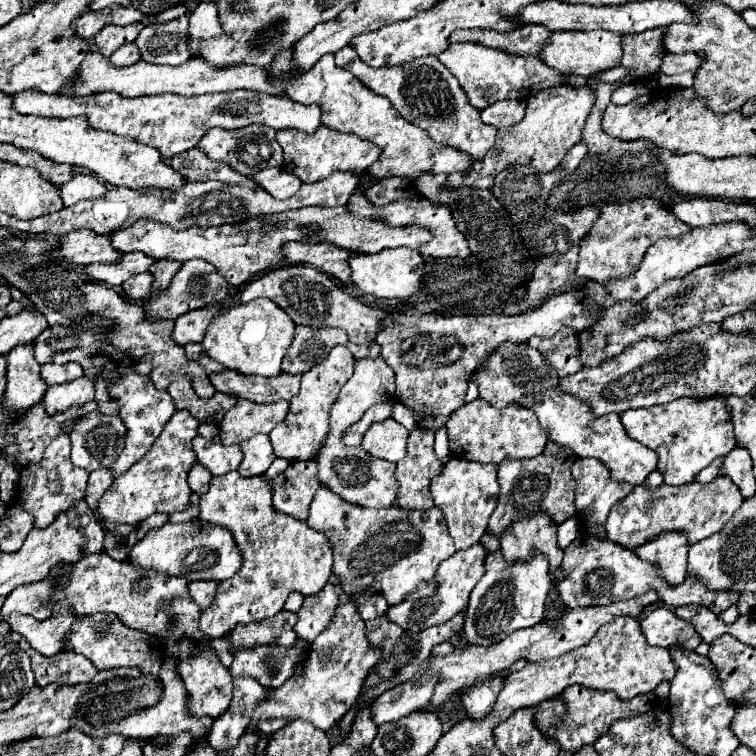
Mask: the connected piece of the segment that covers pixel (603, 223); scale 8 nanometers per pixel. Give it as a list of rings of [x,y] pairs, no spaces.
[[[638,198],[626,200],[616,204],[604,204],[600,208],[600,218],[594,222],[594,228],[582,238],[580,252],[578,252],[578,266],[576,274],[586,280],[596,280],[606,284],[608,280],[626,278],[636,272],[640,258],[644,258],[646,250],[662,236],[682,236],[688,232],[690,226],[678,220],[672,210],[664,206],[660,200],[652,198]]]

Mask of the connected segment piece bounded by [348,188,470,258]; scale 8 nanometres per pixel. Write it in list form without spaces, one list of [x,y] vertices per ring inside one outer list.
[[[358,188],[348,202],[348,210],[354,216],[376,216],[382,222],[388,222],[390,226],[426,226],[430,228],[430,232],[434,234],[434,238],[420,246],[420,254],[422,256],[432,256],[432,258],[468,258],[470,256],[470,248],[468,248],[468,240],[464,238],[464,234],[460,230],[456,230],[454,218],[452,218],[452,210],[446,204],[432,204],[428,198],[404,198],[398,202],[392,202],[388,206],[376,208],[374,204],[368,204],[362,188]]]

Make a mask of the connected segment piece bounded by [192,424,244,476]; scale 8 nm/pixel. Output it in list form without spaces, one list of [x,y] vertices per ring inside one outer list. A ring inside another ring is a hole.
[[[200,424],[198,436],[194,438],[194,452],[198,462],[212,472],[212,476],[222,476],[238,470],[244,454],[240,446],[224,446],[218,438],[218,428],[212,424]]]

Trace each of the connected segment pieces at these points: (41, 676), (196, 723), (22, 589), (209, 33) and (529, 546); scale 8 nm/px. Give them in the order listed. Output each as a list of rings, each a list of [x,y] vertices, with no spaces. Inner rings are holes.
[[[24,638],[18,644],[32,658],[32,670],[34,670],[38,686],[48,686],[54,682],[66,684],[66,686],[84,684],[84,682],[90,682],[98,672],[88,658],[76,652],[60,652],[56,656],[46,658],[38,654]]]
[[[164,656],[162,666],[160,666],[160,680],[164,682],[164,696],[160,698],[160,704],[152,706],[152,708],[142,708],[140,712],[132,712],[132,716],[126,716],[124,720],[118,720],[116,724],[106,724],[106,726],[92,726],[86,720],[72,720],[70,728],[76,728],[88,736],[108,736],[108,734],[120,734],[120,736],[128,736],[134,740],[148,740],[148,738],[156,738],[156,736],[178,736],[184,730],[192,730],[194,738],[202,738],[208,734],[210,726],[214,720],[204,718],[204,720],[194,720],[192,716],[188,716],[186,708],[186,692],[184,692],[184,682],[180,680],[180,676],[176,674],[174,666],[176,662],[170,662],[172,658]],[[170,682],[170,684],[168,684]]]
[[[48,578],[36,584],[18,586],[4,602],[2,606],[2,620],[16,610],[20,614],[32,614],[36,620],[44,620],[52,616],[52,604],[48,604],[48,592],[52,592],[52,586],[48,584]]]
[[[198,4],[190,14],[188,26],[188,48],[190,56],[200,56],[200,40],[220,36],[224,30],[218,20],[216,4]]]
[[[548,514],[516,520],[502,536],[500,550],[506,560],[528,560],[532,550],[540,550],[550,560],[550,574],[562,564],[564,550],[556,542],[556,524]]]

